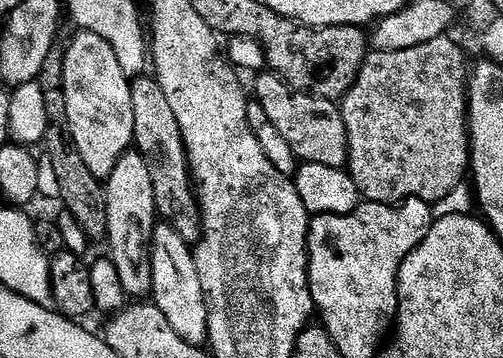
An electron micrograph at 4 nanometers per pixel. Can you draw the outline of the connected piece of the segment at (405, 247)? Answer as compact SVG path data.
M409 198L408 201L399 204L385 204L382 202L365 201L352 214L317 214L311 219L308 238L308 283L312 293L312 301L317 311L323 306L396 306L396 281L400 266L422 244L422 240L428 235L428 230L433 224L433 207L420 198Z

